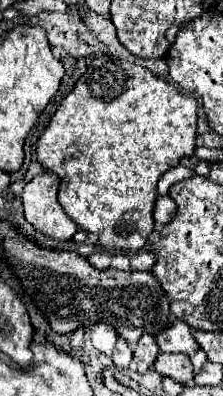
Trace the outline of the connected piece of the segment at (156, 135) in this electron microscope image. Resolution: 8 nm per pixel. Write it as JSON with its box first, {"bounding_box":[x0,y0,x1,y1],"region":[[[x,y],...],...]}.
{"bounding_box":[36,55,198,251],"region":[[[110,55],[94,57],[36,143],[40,165],[58,173],[62,179],[58,201],[66,215],[80,229],[96,233],[100,245],[108,251],[140,251],[154,231],[152,209],[158,195],[158,179],[168,169],[176,167],[182,157],[194,153],[196,109],[198,103],[194,97],[182,95],[174,85],[156,77],[150,69]]]}

